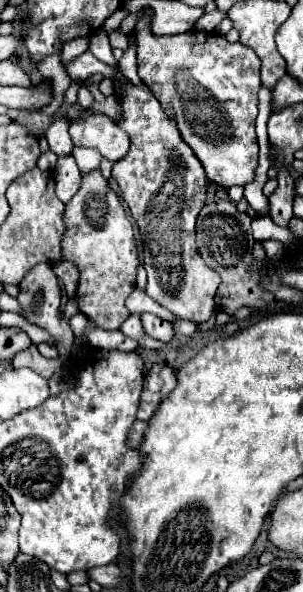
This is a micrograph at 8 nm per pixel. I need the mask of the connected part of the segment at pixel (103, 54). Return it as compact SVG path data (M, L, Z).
M95 31L95 33L91 35L91 47L89 47L89 51L91 51L99 61L103 61L103 63L107 63L107 65L111 65L111 67L117 67L117 65L119 65L117 59L113 57L113 53L111 53L111 45L109 45L109 39L107 39L107 33L105 33L105 31Z

